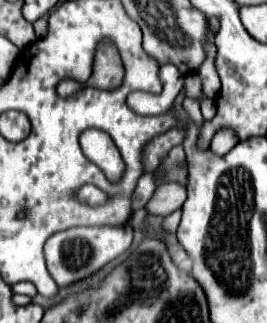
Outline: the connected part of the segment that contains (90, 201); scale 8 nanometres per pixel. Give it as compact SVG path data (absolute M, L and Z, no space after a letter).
M82 185L76 191L76 199L86 205L100 205L100 203L106 203L110 199L110 195L104 193L102 189L98 189L96 185Z

